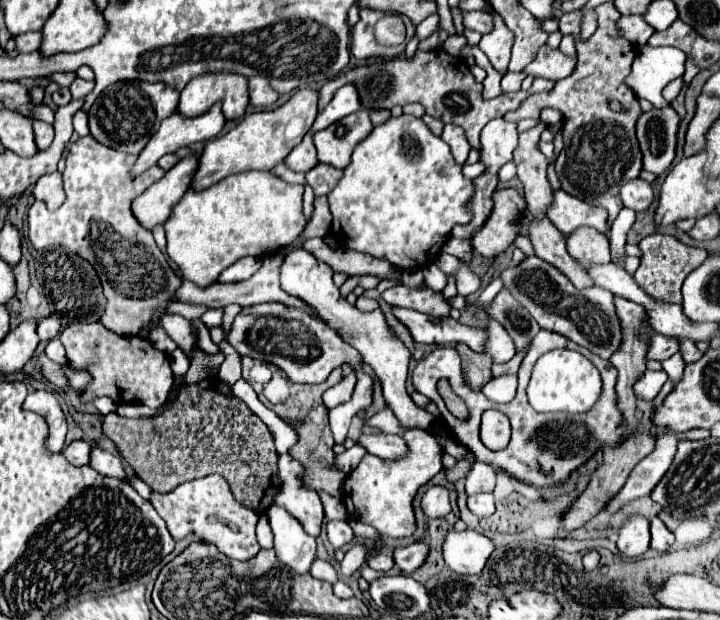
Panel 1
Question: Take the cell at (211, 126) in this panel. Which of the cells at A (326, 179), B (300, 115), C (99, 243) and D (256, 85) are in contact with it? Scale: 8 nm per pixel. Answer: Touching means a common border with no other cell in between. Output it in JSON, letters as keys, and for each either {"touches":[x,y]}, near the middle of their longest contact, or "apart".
{"A":"apart","B":{"touches":[213,138]},"C":{"touches":[142,171]},"D":"apart"}

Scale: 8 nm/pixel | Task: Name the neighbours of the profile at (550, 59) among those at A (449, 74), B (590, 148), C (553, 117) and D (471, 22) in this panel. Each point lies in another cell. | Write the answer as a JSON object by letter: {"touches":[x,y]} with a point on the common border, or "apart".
{"A":{"touches":[545,77]},"B":{"touches":[572,73]},"C":"apart","D":"apart"}

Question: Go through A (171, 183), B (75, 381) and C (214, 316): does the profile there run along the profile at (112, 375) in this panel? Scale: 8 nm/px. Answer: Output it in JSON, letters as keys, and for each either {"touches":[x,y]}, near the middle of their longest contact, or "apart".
{"A":"apart","B":{"touches":[81,370]},"C":"apart"}

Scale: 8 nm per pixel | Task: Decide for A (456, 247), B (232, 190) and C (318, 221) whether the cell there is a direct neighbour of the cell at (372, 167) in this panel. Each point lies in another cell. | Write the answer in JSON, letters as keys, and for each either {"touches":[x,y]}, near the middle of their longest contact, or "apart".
{"A":{"touches":[445,242]},"B":"apart","C":{"touches":[330,215]}}

